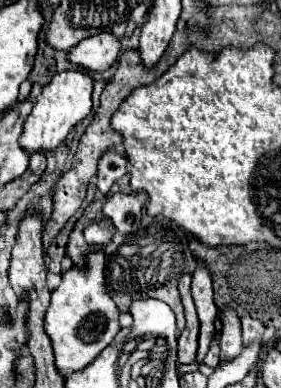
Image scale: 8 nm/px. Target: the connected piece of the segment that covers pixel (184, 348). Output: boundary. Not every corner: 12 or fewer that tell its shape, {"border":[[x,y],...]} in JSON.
{"border":[[190,274],[178,288],[186,328],[178,336],[178,362],[196,362],[198,314],[190,296]]}

